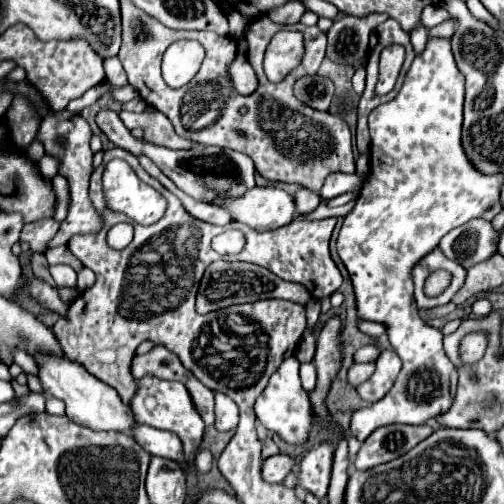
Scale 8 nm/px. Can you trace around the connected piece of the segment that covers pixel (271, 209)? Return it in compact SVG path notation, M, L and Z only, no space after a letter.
M254 187L240 199L218 197L216 205L228 209L234 221L256 231L272 231L294 221L296 203L292 195L276 187Z

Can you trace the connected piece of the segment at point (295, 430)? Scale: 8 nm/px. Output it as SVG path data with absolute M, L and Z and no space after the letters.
M292 355L288 359L282 361L282 365L278 367L276 375L272 375L268 387L262 391L262 395L256 399L254 405L254 413L258 417L258 421L278 433L286 443L304 443L308 439L308 431L314 427L314 419L312 419L312 405L308 401L308 393L304 391L300 377L298 377L298 359Z

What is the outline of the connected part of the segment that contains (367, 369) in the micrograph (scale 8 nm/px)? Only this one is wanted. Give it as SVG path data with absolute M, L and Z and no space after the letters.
M354 363L348 369L348 383L358 387L360 383L364 383L370 375L374 373L374 363Z

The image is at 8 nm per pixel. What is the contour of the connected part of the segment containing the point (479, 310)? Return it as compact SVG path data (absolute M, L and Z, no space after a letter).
M478 297L478 299L472 303L472 313L474 313L476 317L486 317L486 315L490 315L490 311L492 311L492 305L490 305L490 301L488 301L486 297Z

